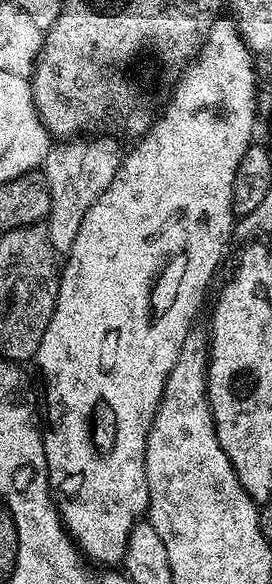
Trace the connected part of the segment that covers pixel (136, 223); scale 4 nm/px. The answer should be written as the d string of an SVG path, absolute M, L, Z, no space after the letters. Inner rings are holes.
M220 16L212 23L208 30L206 41L199 47L198 53L193 57L184 69L184 75L176 82L175 88L166 103L159 111L158 117L153 122L148 133L139 139L140 142L132 151L123 155L118 172L114 176L114 180L110 180L110 188L106 188L106 192L102 192L102 196L98 196L98 200L94 200L94 204L90 208L90 212L86 212L86 216L82 220L82 228L78 228L78 236L74 236L74 244L72 249L67 251L66 258L68 263L63 263L62 273L60 276L60 291L56 297L56 307L54 308L54 316L50 320L50 324L46 324L46 332L42 336L42 344L38 344L38 352L34 359L35 365L40 365L40 374L44 377L44 382L48 385L48 391L44 394L44 406L48 409L48 426L52 430L45 429L42 437L44 440L44 455L48 461L48 486L52 490L52 501L56 504L56 511L60 514L60 520L64 523L64 529L68 531L68 537L76 543L81 554L89 563L97 564L101 562L101 567L112 568L117 564L123 563L124 553L126 552L126 544L130 540L130 532L136 527L137 522L141 521L148 513L148 481L146 480L146 464L144 457L146 456L146 444L148 443L148 433L152 427L152 421L156 415L158 404L162 400L162 392L166 388L166 380L170 376L170 372L174 368L174 364L178 364L178 356L182 352L182 344L186 340L186 336L191 334L197 325L196 313L200 310L200 305L204 302L204 297L208 294L208 285L212 282L212 277L216 274L216 269L220 266L220 261L224 258L224 253L228 250L228 241L234 238L234 215L232 213L232 189L234 188L234 172L238 172L238 160L242 160L242 156L246 152L246 148L253 145L252 129L256 126L256 70L252 67L254 56L249 50L248 45L240 38L236 32L236 23L231 17Z

